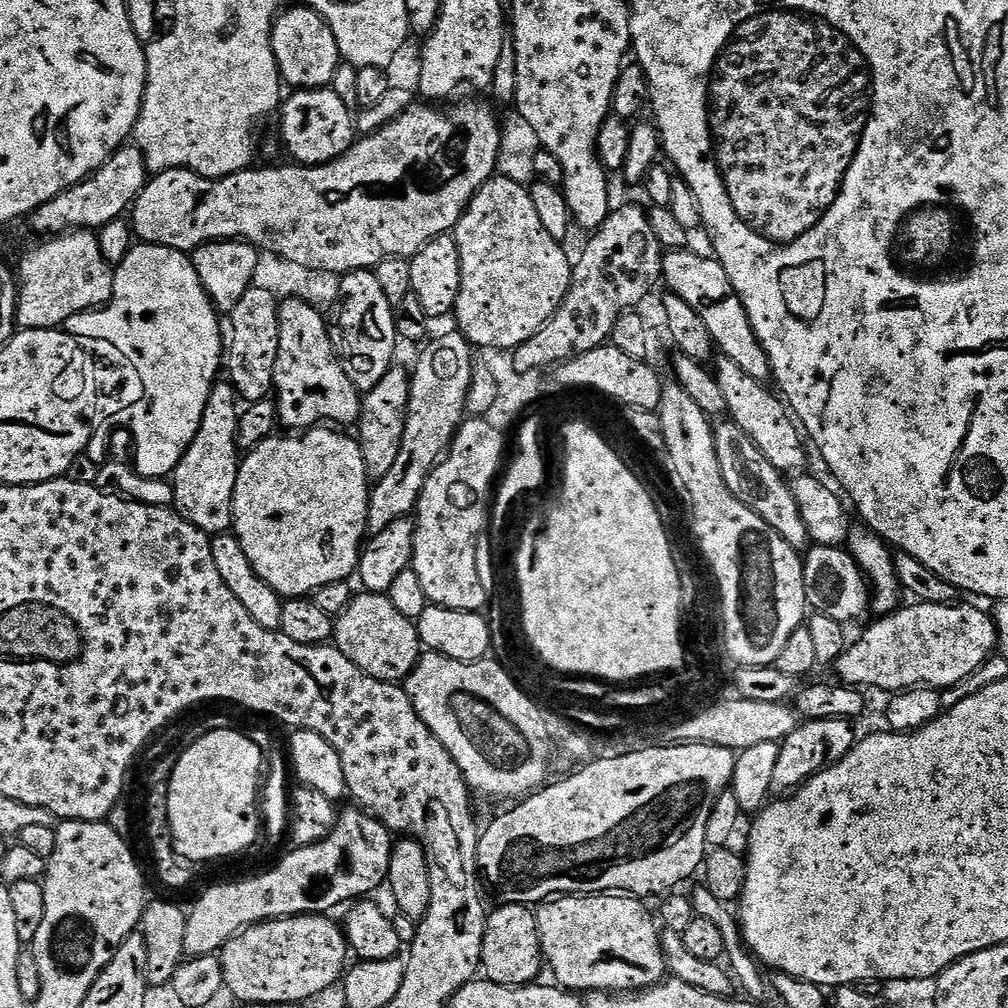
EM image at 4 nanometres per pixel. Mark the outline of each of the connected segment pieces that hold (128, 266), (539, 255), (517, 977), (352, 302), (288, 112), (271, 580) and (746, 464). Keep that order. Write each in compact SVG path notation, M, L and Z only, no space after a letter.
M137 243L126 254L121 264L114 268L114 287L127 286L127 296L116 290L107 304L86 312L79 312L70 317L63 331L77 338L105 338L112 344L120 344L120 348L130 350L134 356L160 356L164 360L164 381L174 386L175 395L190 397L196 400L192 404L192 412L202 416L206 410L206 402L212 393L213 384L217 383L222 372L222 361L226 356L226 340L220 337L220 320L218 309L206 294L198 274L194 270L191 259L185 253L167 248L161 244Z
M499 174L486 181L456 223L454 239L460 255L460 293L454 317L469 344L477 349L513 350L540 331L559 310L571 286L573 268L566 260L561 241L550 238L546 226L542 226L532 193L525 185Z
M500 904L487 913L484 922L484 941L480 955L483 975L495 984L505 984L507 988L519 988L537 979L542 968L540 935L538 934L537 913L526 904Z
M350 288L351 299L346 302L344 312L334 316L330 331L336 359L346 370L346 378L350 378L350 382L354 382L356 389L363 394L374 390L374 386L378 386L394 366L397 333L393 309L386 304L381 305L380 310L370 307L362 293L360 288Z
M331 87L318 88L315 90L296 90L291 93L289 100L285 99L282 104L284 117L280 120L280 132L284 135L284 144L288 152L293 156L295 163L300 166L315 166L328 164L336 160L340 155L351 148L354 143L354 116L343 105L341 98Z
M317 426L309 428L303 434L284 434L281 440L269 438L251 449L241 459L238 478L234 486L234 498L232 499L232 523L234 535L240 541L242 550L246 550L246 558L250 558L250 566L275 590L282 598L308 598L322 586L330 586L330 582L348 580L360 567L360 553L368 532L368 502L370 497L370 477L360 449L359 439L343 436L343 431L332 426Z
M724 421L722 424L717 423L713 432L719 469L722 470L727 488L738 498L738 502L742 502L742 506L754 510L754 514L765 520L788 545L797 550L803 549L809 543L808 531L798 514L789 481L771 465L762 450L751 440L750 434L734 421Z

